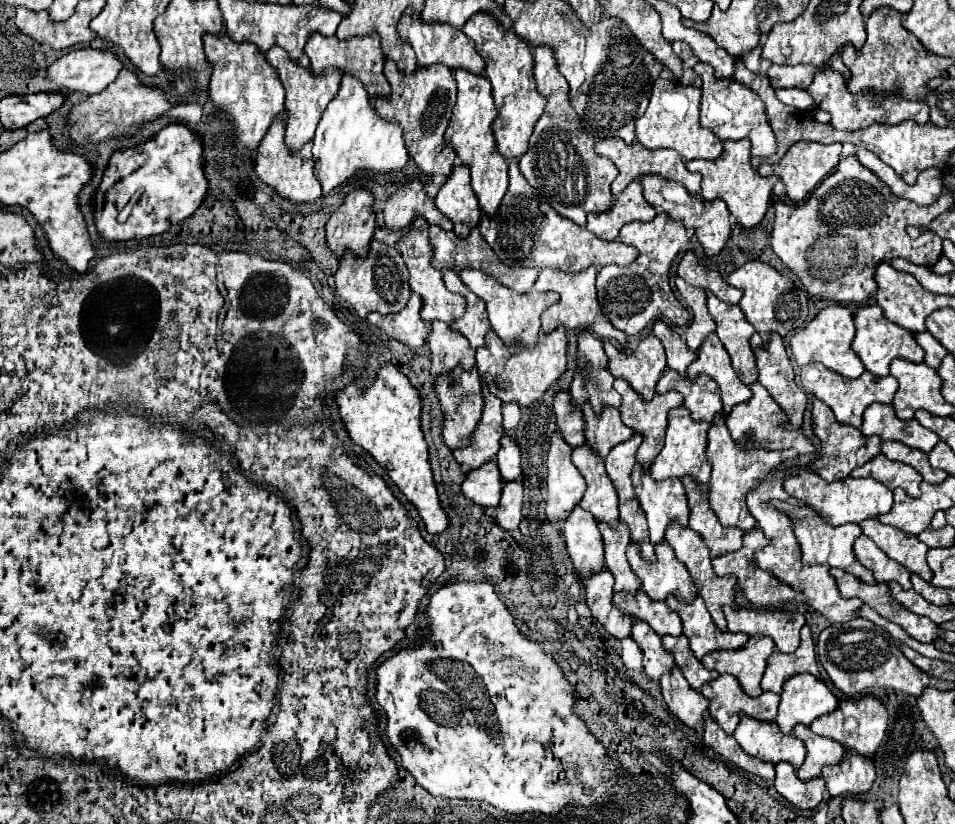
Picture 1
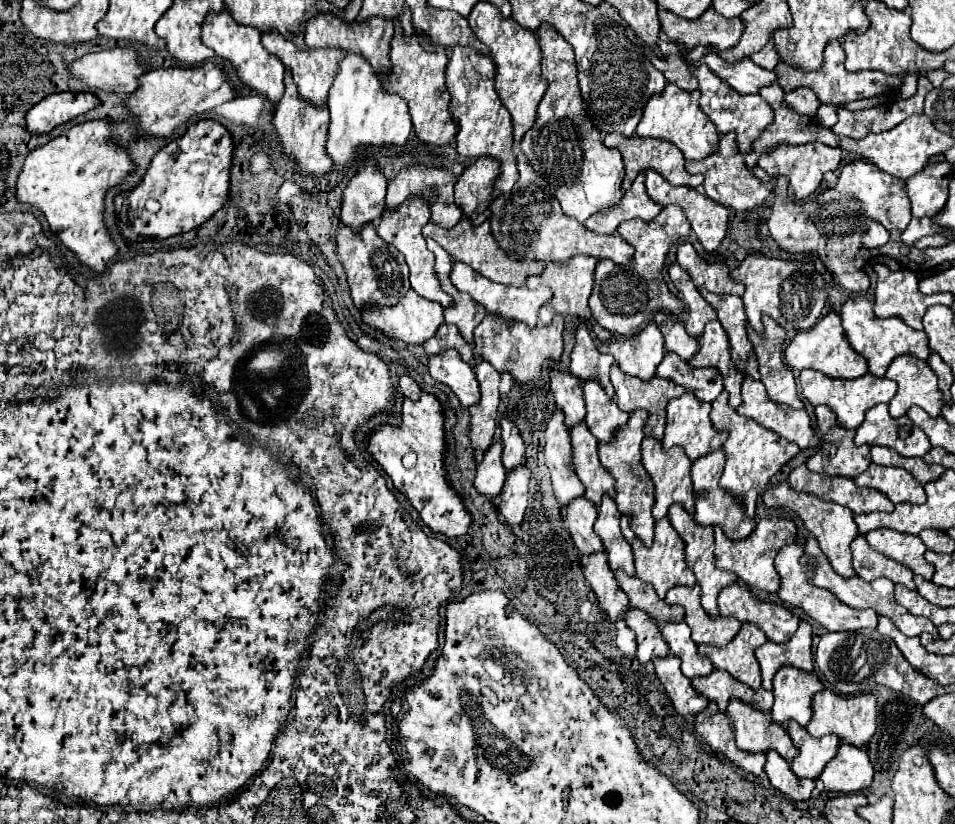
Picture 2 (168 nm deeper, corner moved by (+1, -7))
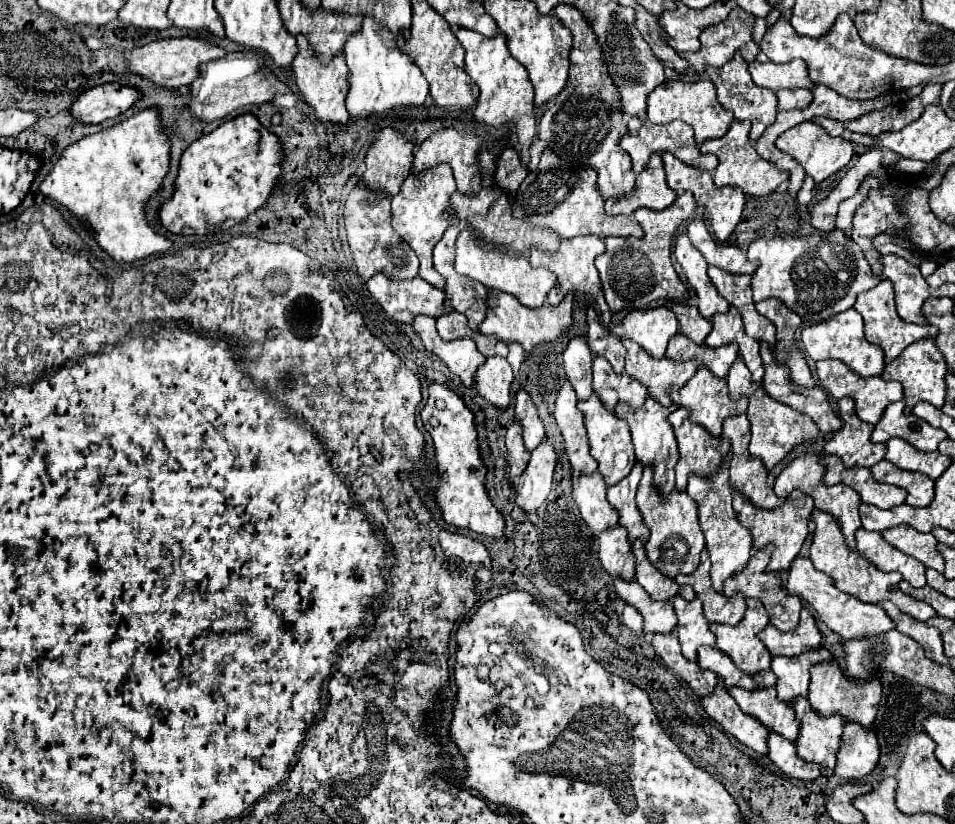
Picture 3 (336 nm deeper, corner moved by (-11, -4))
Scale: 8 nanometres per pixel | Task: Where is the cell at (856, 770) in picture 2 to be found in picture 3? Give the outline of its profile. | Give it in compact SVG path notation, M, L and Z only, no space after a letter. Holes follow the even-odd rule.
M847 721L837 753L835 775L843 779L863 779L869 775L879 759L879 743L871 729Z

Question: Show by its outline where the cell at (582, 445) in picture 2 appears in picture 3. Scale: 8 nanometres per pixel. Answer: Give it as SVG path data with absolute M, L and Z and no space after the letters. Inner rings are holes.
M593 393L587 401L579 401L577 407L585 415L585 425L587 425L587 433L589 433L591 455L599 463L597 471L605 477L607 485L619 483L623 477L629 475L629 471L631 471L631 467L635 463L633 443L631 443L631 437L629 437L629 425L625 425L625 421L621 421L615 415L615 411L605 409L605 405L601 405L601 399L597 399L597 393Z

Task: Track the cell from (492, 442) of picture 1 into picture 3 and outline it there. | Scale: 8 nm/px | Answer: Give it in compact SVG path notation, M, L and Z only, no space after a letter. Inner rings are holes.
M497 355L489 357L475 373L475 389L479 391L479 395L501 409L505 409L511 401L511 381L513 371L509 361Z

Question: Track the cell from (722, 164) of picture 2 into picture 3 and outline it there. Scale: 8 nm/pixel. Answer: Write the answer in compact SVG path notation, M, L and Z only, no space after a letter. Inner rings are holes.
M733 119L731 125L729 125L729 131L723 137L713 139L713 141L705 141L705 143L699 145L699 149L701 149L701 153L715 153L719 157L719 165L717 165L715 177L713 177L719 187L735 185L735 187L741 187L745 191L745 195L763 197L763 195L773 193L779 187L779 183L783 179L787 179L789 171L777 169L773 163L759 157L753 143L747 137L747 133L749 133L749 121Z

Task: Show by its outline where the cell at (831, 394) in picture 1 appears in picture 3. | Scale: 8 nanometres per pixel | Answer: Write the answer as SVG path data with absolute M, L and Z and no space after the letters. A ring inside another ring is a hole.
M823 359L817 361L817 375L821 381L821 387L831 393L835 399L841 397L851 397L855 401L855 409L857 415L867 421L867 423L877 423L885 411L885 407L893 401L901 401L903 399L903 387L897 381L885 381L881 377L861 377L855 371L851 371L843 361L837 359Z

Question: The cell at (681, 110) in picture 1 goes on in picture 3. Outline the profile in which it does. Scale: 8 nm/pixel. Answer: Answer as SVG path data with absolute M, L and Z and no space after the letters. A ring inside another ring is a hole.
M667 79L665 85L657 85L653 93L647 97L647 117L651 123L669 123L673 119L681 119L689 123L695 131L695 141L701 145L707 139L717 139L723 133L727 133L729 123L733 121L733 113L729 109L723 109L717 101L715 85L711 79L701 81L679 81L679 79Z

